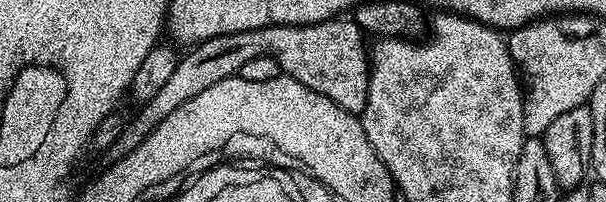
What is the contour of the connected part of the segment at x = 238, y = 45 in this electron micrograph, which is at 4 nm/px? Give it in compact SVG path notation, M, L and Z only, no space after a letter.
M348 17L329 18L326 22L316 22L310 26L264 26L247 32L231 32L223 36L215 36L206 42L196 43L186 54L178 57L175 72L163 83L163 88L151 96L151 100L140 103L137 115L126 125L109 150L103 154L106 163L112 164L120 158L133 155L135 148L143 144L143 140L175 108L187 104L187 100L195 100L199 92L212 86L219 86L223 80L240 75L243 64L256 58L270 58L279 64L282 75L293 78L299 84L311 88L311 92L319 92L327 96L339 108L360 115L365 107L365 97L369 87L369 63L367 57L366 35Z

